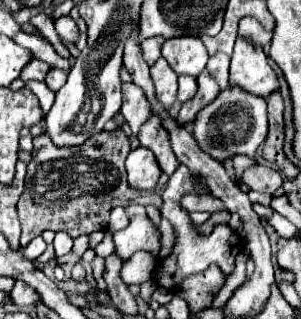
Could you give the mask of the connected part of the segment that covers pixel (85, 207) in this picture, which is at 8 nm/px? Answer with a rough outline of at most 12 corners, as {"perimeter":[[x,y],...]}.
{"perimeter":[[33,138],[21,246],[105,230],[115,206],[155,206],[125,178],[129,140]]}

